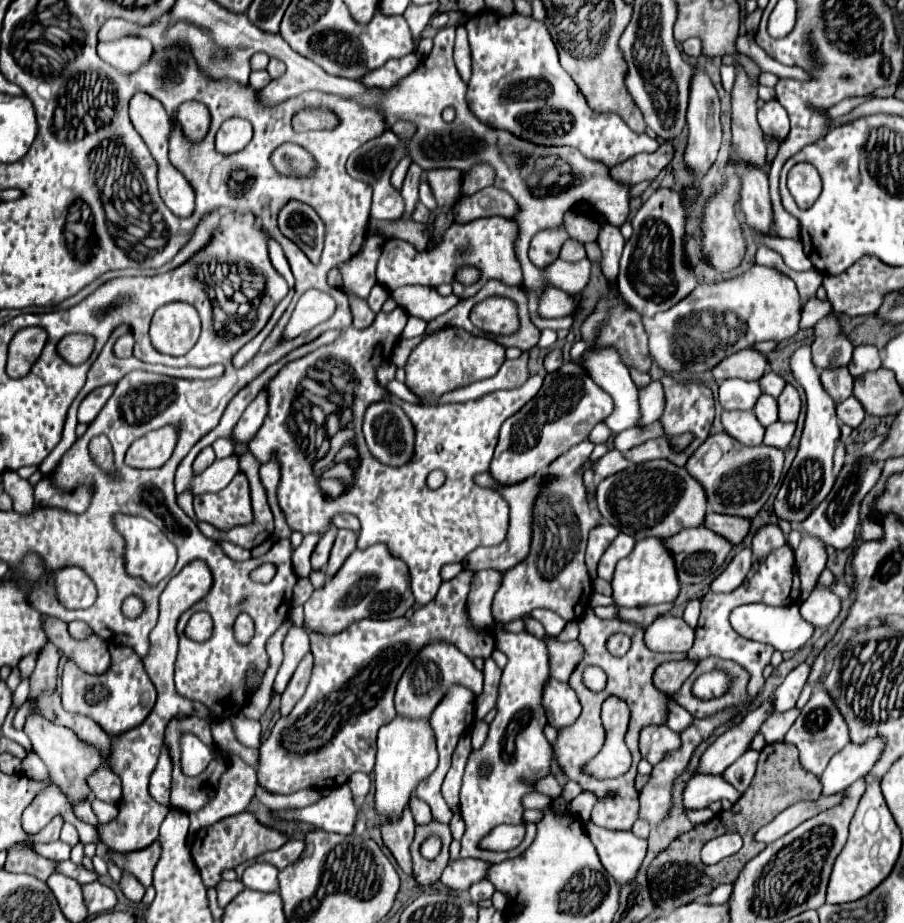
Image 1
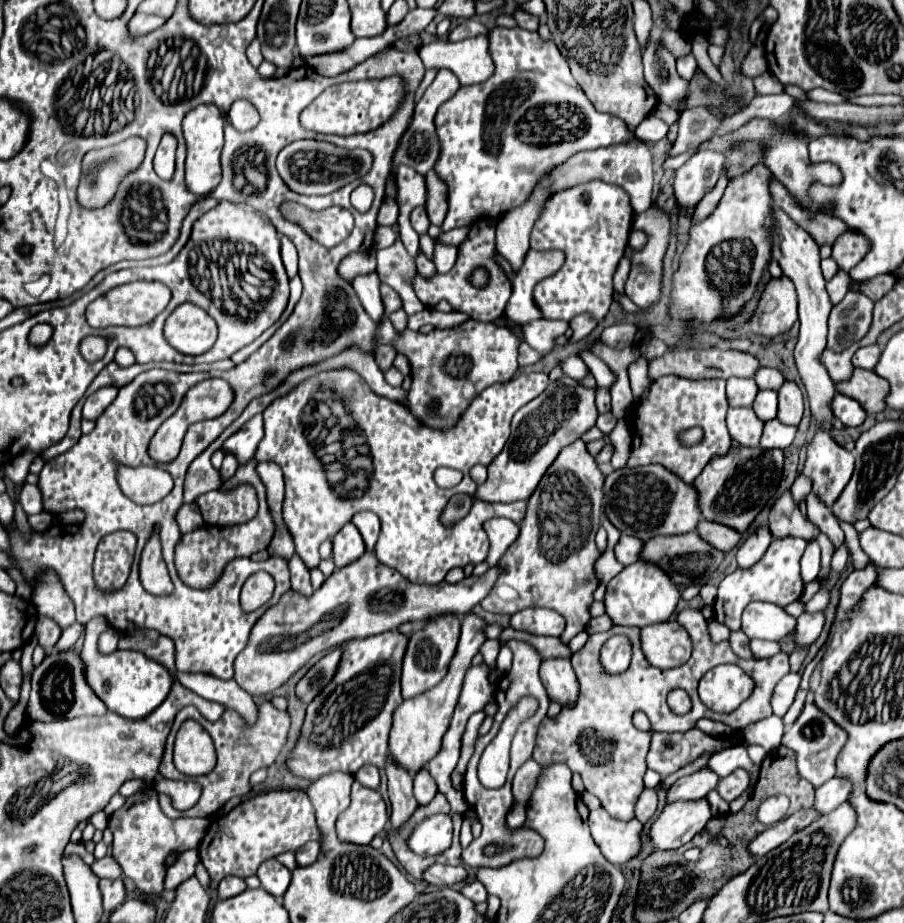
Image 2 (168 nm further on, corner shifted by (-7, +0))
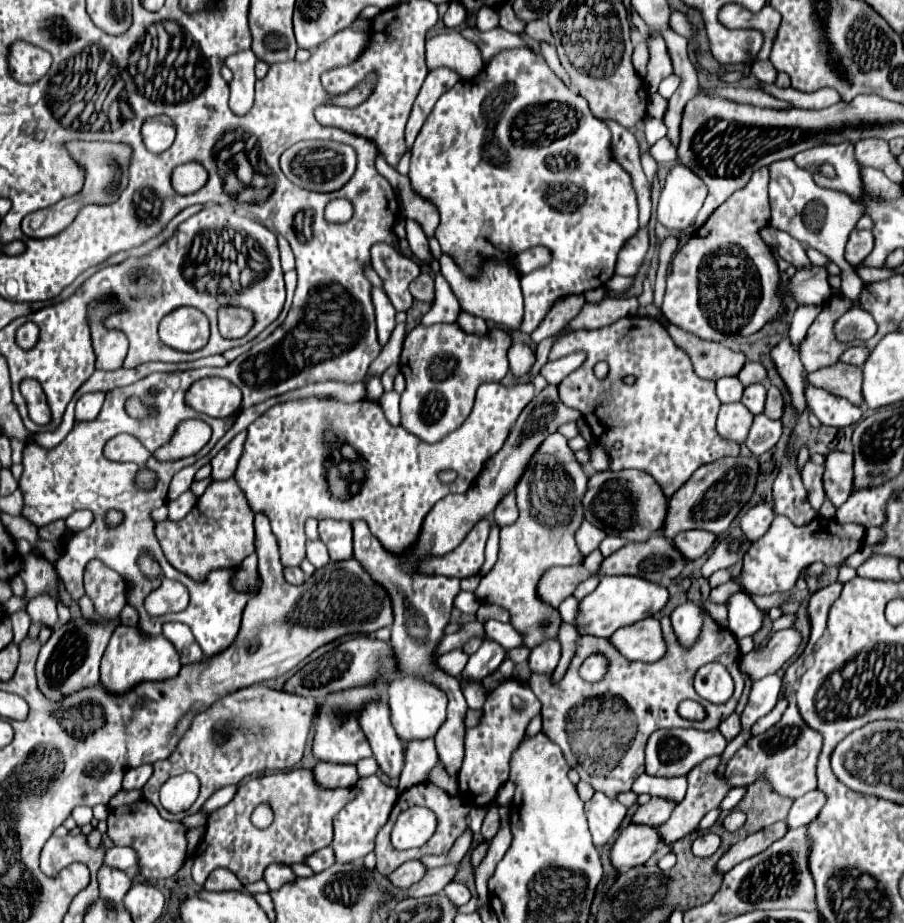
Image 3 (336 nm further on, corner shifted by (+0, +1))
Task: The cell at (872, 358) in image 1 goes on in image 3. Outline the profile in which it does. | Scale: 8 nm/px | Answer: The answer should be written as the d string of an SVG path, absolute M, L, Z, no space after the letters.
M850 347L850 349L846 349L842 355L840 355L840 361L842 363L850 363L850 365L862 365L864 361L866 361L866 357L868 357L868 349L866 347Z

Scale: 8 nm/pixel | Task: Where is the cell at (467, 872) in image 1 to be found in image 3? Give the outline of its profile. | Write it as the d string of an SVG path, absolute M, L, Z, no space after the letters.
M408 861L408 863L402 863L394 873L388 875L388 881L396 887L396 889L410 889L414 883L418 883L422 877L426 875L426 869L420 861Z

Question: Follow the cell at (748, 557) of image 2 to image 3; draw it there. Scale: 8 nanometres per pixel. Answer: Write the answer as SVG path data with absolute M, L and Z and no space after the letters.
M760 503L760 505L754 505L752 509L748 509L740 519L740 527L746 533L746 539L756 541L758 537L762 537L768 531L774 517L776 517L774 507L768 503Z

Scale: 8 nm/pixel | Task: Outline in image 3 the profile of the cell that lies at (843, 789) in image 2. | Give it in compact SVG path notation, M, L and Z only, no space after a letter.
M818 789L806 793L802 799L796 799L786 815L786 825L788 829L794 829L794 827L802 827L802 825L808 825L822 809L822 805L826 803L826 797L824 793L820 793Z

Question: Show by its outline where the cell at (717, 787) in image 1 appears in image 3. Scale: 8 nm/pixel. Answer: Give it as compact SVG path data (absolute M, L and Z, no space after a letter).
M628 825L620 831L618 839L610 847L610 863L616 871L626 871L630 867L646 863L652 853L662 845L656 827Z

